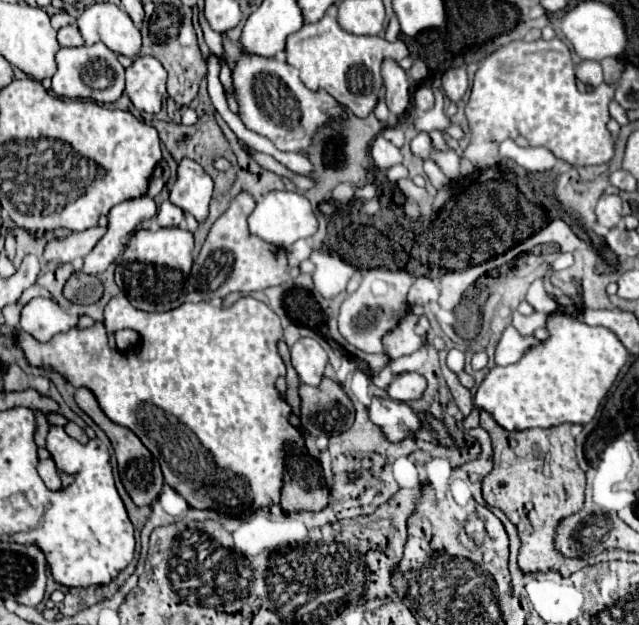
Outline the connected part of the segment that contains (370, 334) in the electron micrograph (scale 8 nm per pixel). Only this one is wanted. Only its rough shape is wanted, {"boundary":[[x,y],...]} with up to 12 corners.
{"boundary":[[374,268],[340,306],[348,344],[382,354],[414,276]]}

